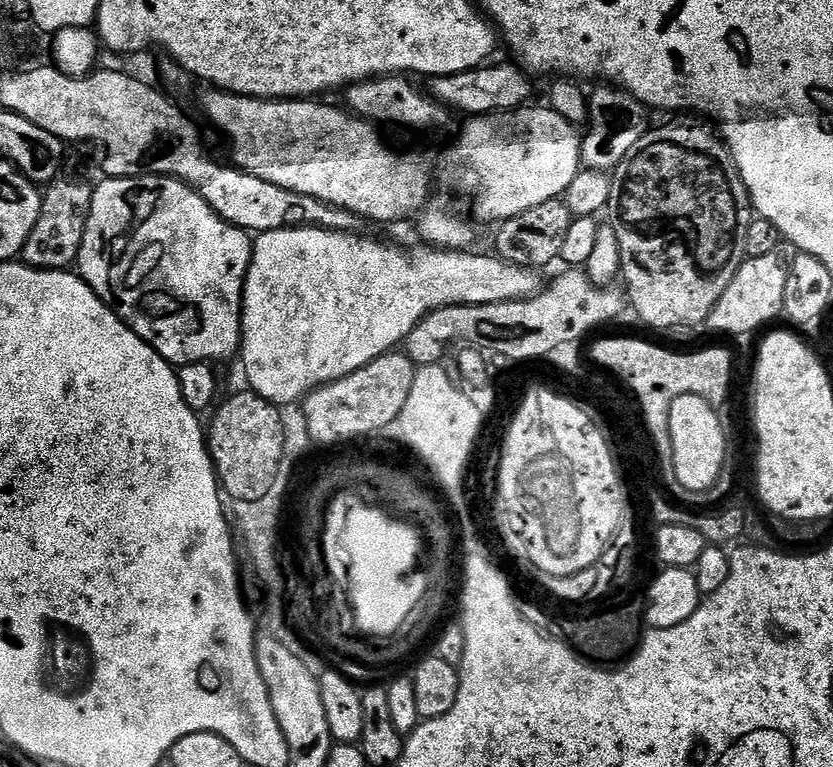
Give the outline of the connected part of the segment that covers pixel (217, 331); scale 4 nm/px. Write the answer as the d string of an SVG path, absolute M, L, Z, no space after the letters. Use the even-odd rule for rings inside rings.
M134 176L121 180L104 178L101 181L100 185L97 183L92 189L92 205L78 259L80 279L85 280L94 290L94 294L102 298L104 305L114 309L124 324L130 326L130 330L134 330L138 338L145 340L169 364L179 366L194 362L217 362L216 360L228 360L231 356L233 359L240 351L240 331L242 330L240 305L244 303L244 283L252 261L253 237L243 232L241 228L227 224L197 192L177 180L175 176Z

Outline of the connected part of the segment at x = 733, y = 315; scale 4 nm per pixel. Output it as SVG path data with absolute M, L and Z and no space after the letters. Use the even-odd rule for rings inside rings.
M774 253L765 256L749 255L740 265L738 274L734 274L734 282L726 286L726 294L718 298L718 306L709 314L706 328L712 332L729 332L732 336L740 336L743 332L752 332L763 324L768 324L776 315L783 313L783 295L786 289L789 269Z

